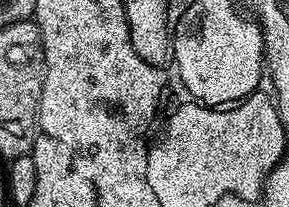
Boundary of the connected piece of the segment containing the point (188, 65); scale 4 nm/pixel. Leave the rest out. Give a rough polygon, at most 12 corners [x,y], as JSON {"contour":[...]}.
{"contour":[[255,32],[173,40],[178,83],[200,104],[234,106],[260,91]]}

